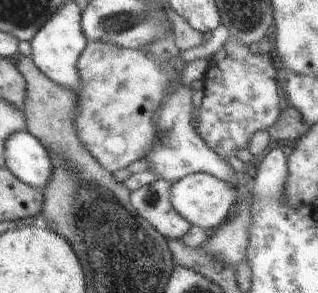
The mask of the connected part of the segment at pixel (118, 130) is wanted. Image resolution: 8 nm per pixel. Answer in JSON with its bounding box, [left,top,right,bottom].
[74,42,186,173]

